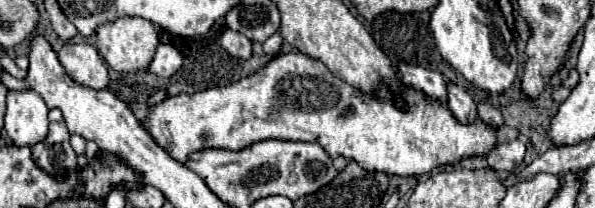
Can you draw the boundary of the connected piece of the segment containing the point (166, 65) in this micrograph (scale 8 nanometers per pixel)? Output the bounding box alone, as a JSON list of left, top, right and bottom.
[149,44,183,78]

